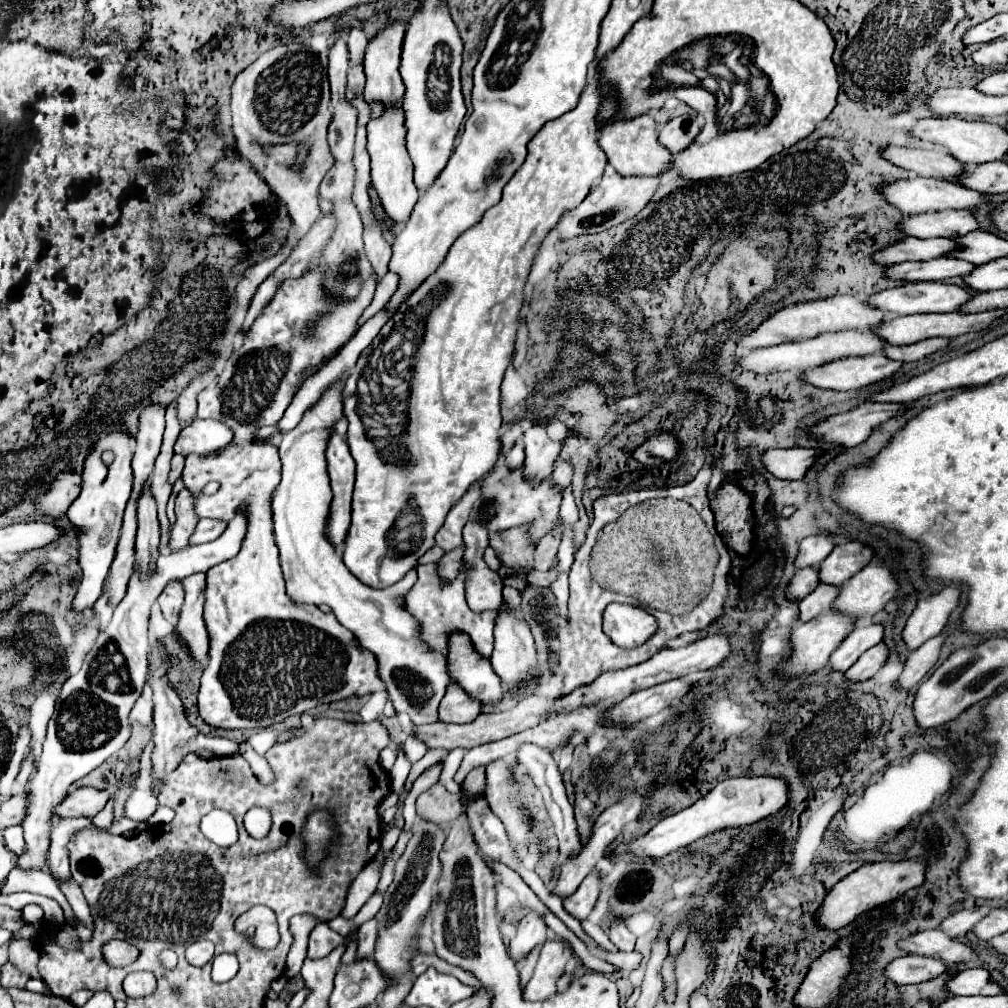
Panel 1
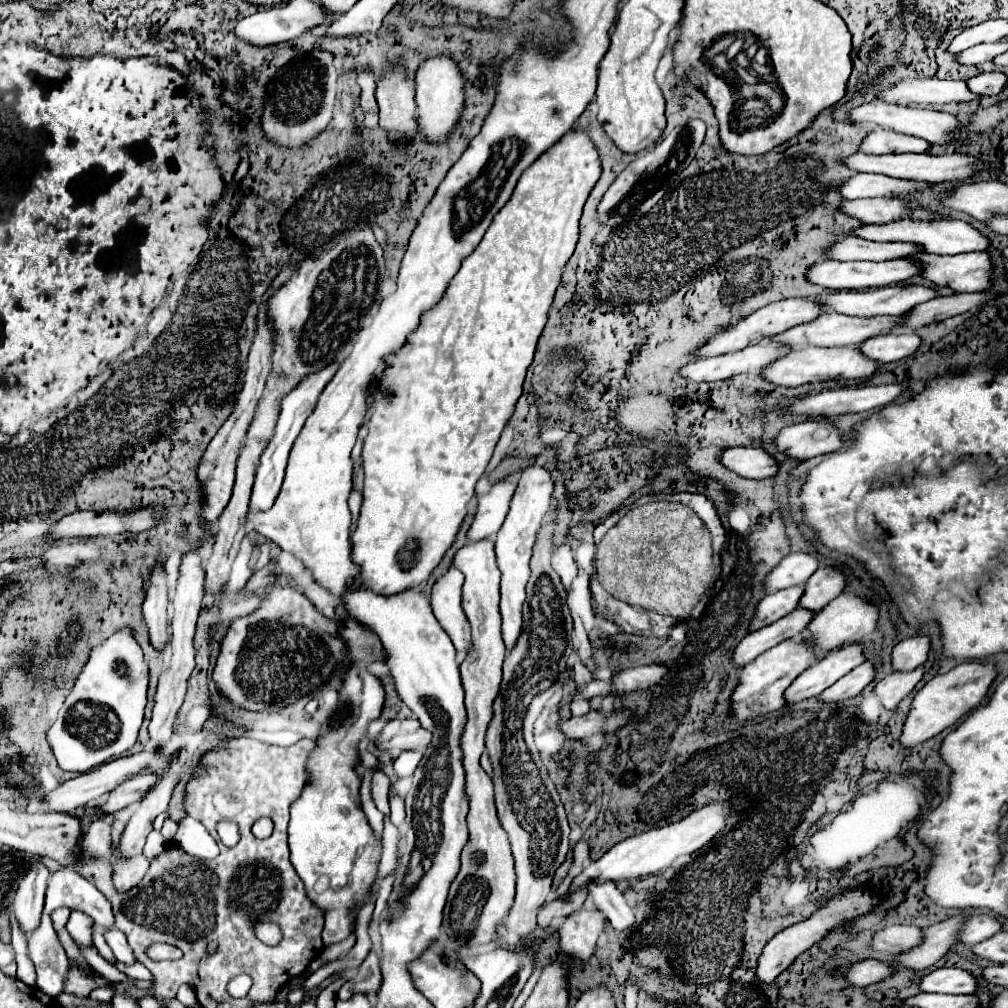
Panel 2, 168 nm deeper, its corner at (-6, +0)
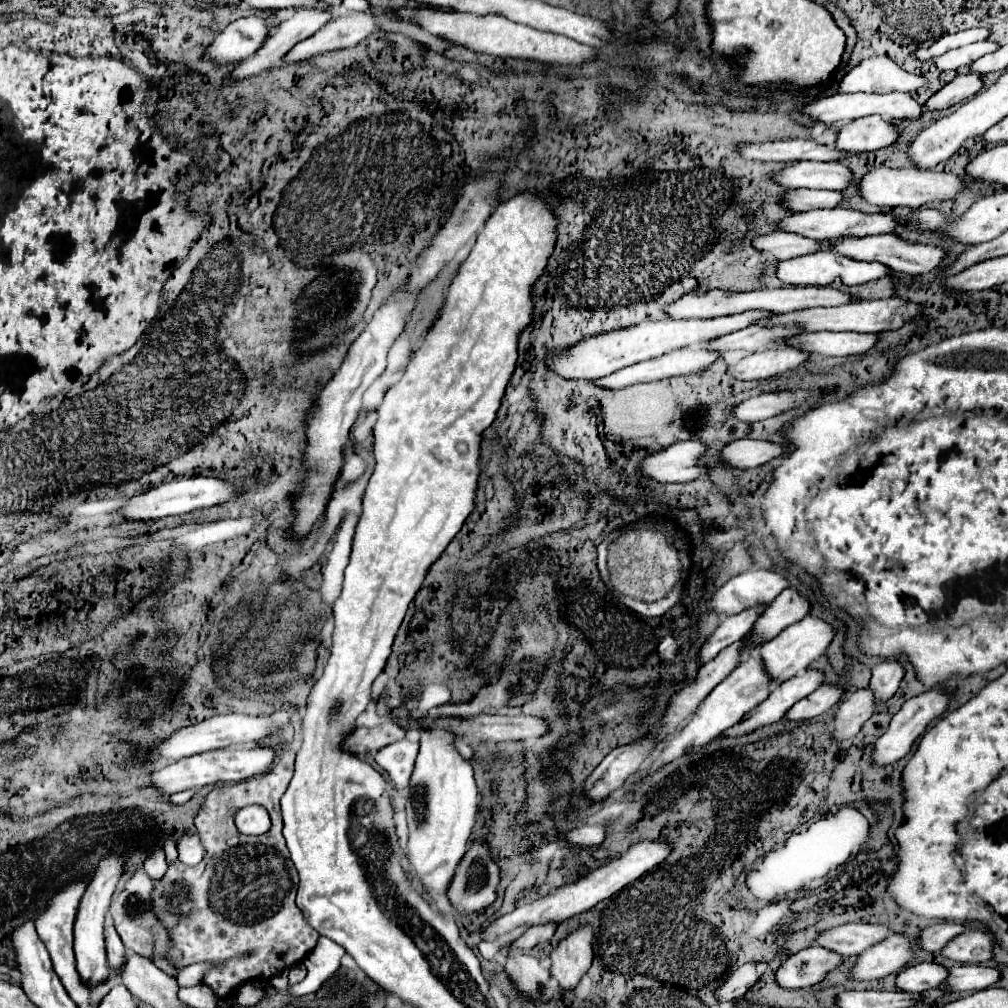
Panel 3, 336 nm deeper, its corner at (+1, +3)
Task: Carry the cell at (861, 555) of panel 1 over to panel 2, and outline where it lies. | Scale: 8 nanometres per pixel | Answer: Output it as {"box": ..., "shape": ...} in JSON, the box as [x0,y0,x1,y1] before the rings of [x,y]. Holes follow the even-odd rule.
{"box":[800,567,848,611],"shape":[[[820,567],[804,585],[804,595],[800,607],[820,611],[826,603],[836,599],[848,585],[848,579],[842,571],[834,567]]]}

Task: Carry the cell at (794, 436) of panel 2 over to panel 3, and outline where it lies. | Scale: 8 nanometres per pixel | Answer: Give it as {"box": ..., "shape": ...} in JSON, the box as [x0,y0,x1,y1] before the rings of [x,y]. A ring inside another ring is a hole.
{"box":[721,440,787,470],"shape":[[[733,440],[729,442],[723,450],[721,450],[721,460],[735,470],[747,470],[747,468],[755,468],[761,466],[765,462],[769,462],[771,458],[779,456],[783,450],[787,450],[785,446],[779,446],[775,442],[763,442],[763,440]]]}

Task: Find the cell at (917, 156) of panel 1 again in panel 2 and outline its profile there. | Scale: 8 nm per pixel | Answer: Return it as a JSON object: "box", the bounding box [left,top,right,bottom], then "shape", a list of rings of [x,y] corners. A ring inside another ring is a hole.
{"box":[860,129,930,155],"shape":[[[874,129],[860,145],[864,153],[888,155],[888,153],[930,153],[930,145],[924,139],[902,135],[896,131]]]}

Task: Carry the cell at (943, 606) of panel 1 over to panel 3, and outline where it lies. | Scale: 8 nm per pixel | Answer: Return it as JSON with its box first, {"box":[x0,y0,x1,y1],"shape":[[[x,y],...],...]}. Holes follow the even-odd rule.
{"box":[869,660,903,702],"shape":[[[897,660],[879,662],[873,668],[873,676],[869,680],[869,690],[875,696],[875,702],[887,702],[899,688],[903,678],[903,666]]]}

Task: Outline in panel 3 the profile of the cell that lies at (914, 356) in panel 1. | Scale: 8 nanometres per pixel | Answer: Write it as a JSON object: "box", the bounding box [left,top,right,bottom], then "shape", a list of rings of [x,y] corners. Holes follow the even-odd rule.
{"box":[783,332,877,356],"shape":[[[801,332],[783,344],[819,356],[857,356],[871,350],[877,338],[877,334],[859,332]]]}

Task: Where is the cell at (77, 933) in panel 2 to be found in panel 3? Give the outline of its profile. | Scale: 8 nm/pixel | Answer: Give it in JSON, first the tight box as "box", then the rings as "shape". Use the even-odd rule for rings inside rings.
{"box":[75,856,123,986],"shape":[[[119,856],[105,858],[99,864],[93,880],[89,882],[89,886],[81,898],[81,906],[79,906],[79,914],[77,914],[77,922],[75,922],[75,962],[77,962],[75,968],[79,972],[81,982],[85,982],[85,986],[97,986],[97,984],[109,980],[109,966],[107,966],[105,940],[103,940],[103,920],[105,920],[105,914],[111,904],[111,894],[119,882],[121,874],[123,874],[121,858]]]}

